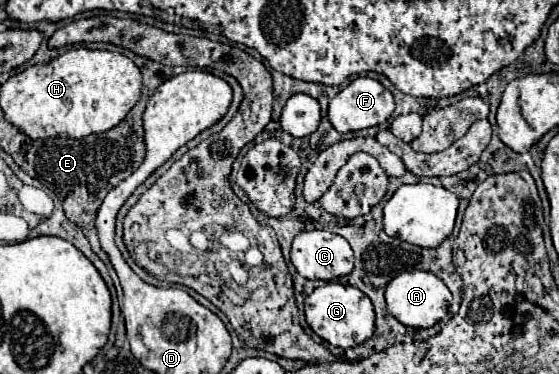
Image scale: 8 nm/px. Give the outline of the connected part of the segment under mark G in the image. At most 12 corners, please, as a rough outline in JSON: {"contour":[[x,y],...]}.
{"contour":[[330,281],[306,297],[312,331],[334,347],[374,335],[372,301]]}

